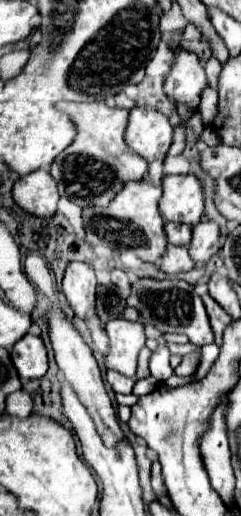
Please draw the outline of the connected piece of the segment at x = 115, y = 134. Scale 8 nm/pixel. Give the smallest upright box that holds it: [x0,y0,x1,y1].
[51,102,149,206]

